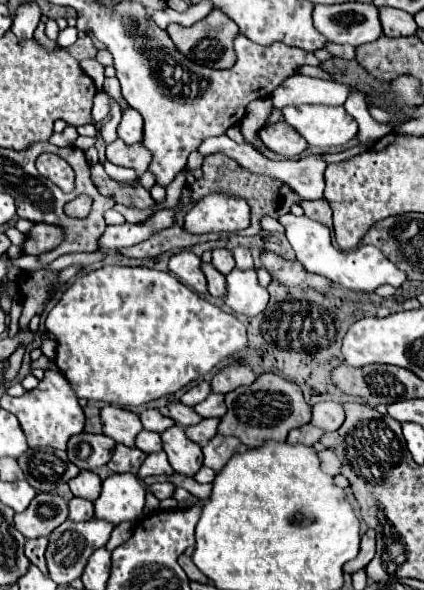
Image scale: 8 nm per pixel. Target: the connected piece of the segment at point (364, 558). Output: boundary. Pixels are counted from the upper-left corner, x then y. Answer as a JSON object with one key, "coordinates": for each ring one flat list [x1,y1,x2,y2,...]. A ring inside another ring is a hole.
{"coordinates":[[367,529,365,535,361,537,361,551,355,559,345,563,345,573,355,573,359,569,365,569,373,557,375,557,375,531]]}

